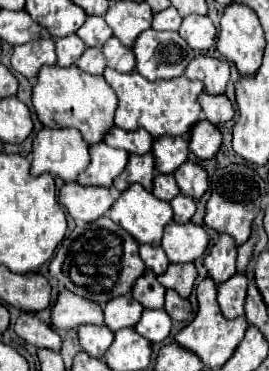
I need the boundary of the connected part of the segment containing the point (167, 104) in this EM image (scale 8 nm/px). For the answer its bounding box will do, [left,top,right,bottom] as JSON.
[104,68,204,138]

